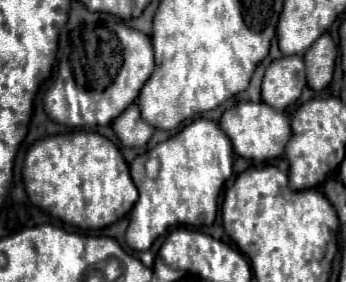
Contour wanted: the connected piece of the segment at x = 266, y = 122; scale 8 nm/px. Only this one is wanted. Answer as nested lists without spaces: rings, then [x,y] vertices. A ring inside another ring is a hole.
[[[240,101],[232,109],[226,109],[220,123],[222,131],[230,137],[234,153],[252,161],[268,161],[284,155],[284,147],[290,139],[290,121],[284,113],[272,109],[264,101]]]

